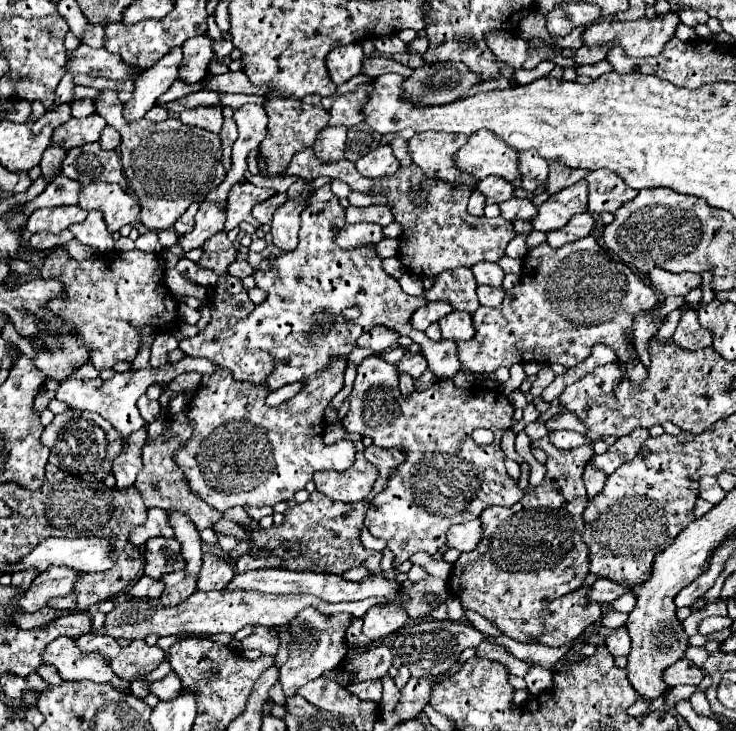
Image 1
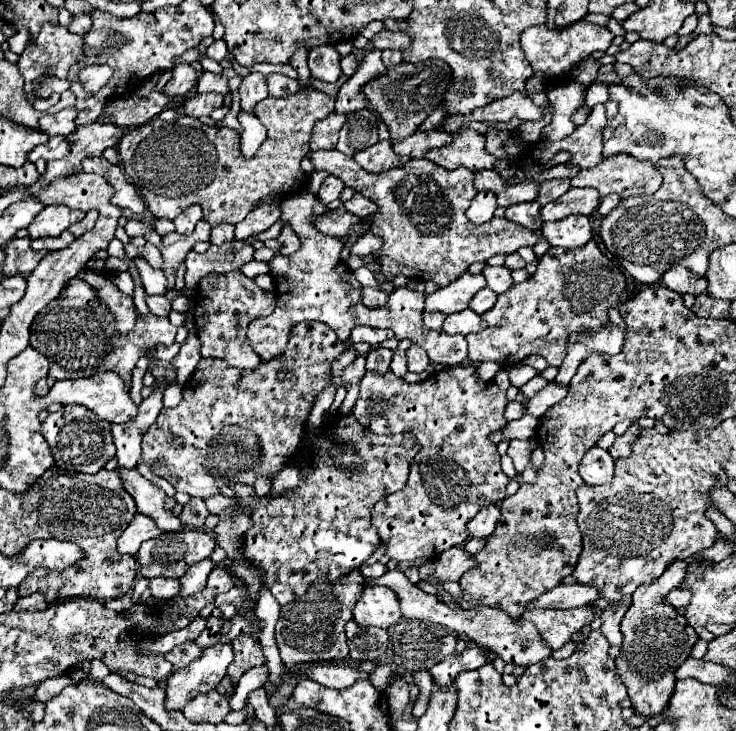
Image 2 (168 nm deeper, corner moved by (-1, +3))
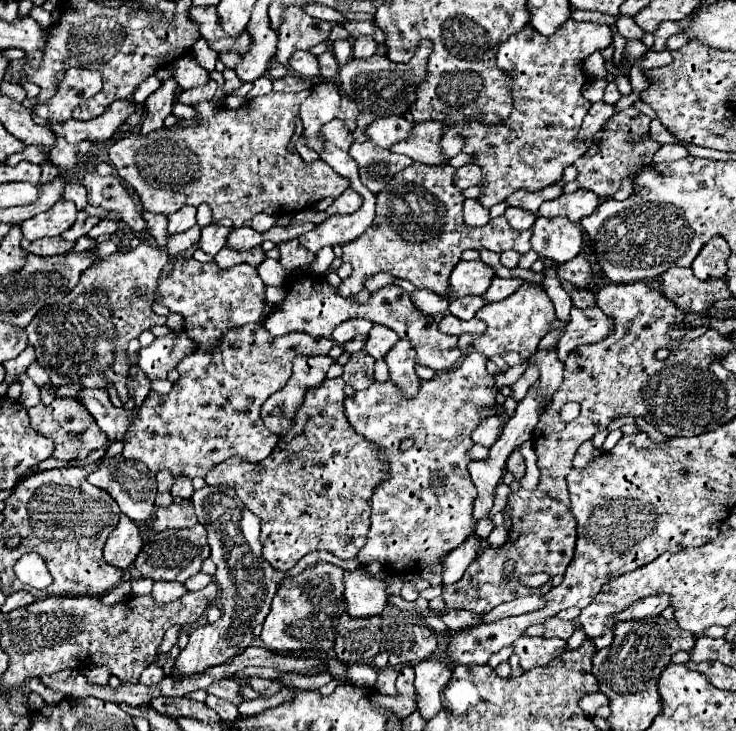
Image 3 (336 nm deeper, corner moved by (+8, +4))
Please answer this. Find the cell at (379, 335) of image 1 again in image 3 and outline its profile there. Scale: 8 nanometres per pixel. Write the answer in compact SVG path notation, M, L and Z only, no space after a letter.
M350 319L350 321L342 323L342 325L338 325L334 329L332 337L334 337L334 341L338 345L342 345L342 343L354 339L356 335L368 335L370 329L372 329L372 323L370 321L366 321L366 319Z

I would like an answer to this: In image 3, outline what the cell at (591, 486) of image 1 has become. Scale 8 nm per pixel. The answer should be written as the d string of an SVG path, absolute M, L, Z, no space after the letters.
M586 441L578 451L576 451L576 457L574 457L574 461L572 461L572 465L574 465L574 469L584 469L590 461L592 461L592 457L594 457L594 445L590 443L590 441Z

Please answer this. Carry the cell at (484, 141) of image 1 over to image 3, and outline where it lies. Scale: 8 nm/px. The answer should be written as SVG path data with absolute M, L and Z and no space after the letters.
M440 121L416 123L412 129L412 137L408 141L392 145L390 151L408 155L412 161L420 161L424 165L446 165L448 159L440 145L442 133L444 125Z

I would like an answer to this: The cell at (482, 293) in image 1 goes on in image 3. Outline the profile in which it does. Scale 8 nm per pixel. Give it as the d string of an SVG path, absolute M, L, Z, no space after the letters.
M466 295L466 297L460 297L456 301L450 301L450 313L460 317L460 319L472 319L476 315L476 311L484 305L484 297L478 297L478 295Z

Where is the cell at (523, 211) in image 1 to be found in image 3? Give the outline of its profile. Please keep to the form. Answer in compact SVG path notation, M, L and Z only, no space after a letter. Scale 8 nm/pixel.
M508 207L506 213L504 213L504 217L508 219L508 223L514 229L530 229L534 225L534 221L536 221L536 215L526 213L526 211L518 209L518 207Z

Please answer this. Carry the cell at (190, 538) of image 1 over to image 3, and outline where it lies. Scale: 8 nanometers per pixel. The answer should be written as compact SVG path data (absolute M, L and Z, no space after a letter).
M116 455L116 457L104 459L100 463L100 467L94 473L90 473L86 479L92 485L108 491L112 495L112 499L120 505L120 511L124 515L128 515L132 521L146 523L146 521L152 519L152 515L154 515L154 497L156 497L156 479L144 463L138 465L138 461L130 461L130 459L124 459L122 455Z

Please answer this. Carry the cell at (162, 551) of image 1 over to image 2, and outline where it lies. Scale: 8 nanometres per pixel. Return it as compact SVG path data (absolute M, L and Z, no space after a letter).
M179 530L179 532L163 532L159 538L155 540L147 540L143 542L143 546L139 548L139 554L135 556L139 562L139 570L145 578L181 578L189 566L209 558L215 550L215 540L203 532L203 530Z

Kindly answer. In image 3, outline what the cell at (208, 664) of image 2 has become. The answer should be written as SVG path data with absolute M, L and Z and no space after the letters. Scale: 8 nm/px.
M206 485L204 489L194 491L192 505L198 521L206 523L210 559L216 563L214 581L220 587L224 613L216 623L202 625L190 633L188 645L176 657L172 677L188 677L192 673L206 671L234 659L238 653L242 653L242 649L248 649L252 641L252 627L264 623L276 593L276 585L284 579L282 573L262 559L262 545L258 541L260 521L250 509L246 509L246 505L242 505L242 501L238 501L234 489Z

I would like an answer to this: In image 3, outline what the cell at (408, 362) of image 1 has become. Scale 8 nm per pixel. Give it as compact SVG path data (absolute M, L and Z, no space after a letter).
M398 341L388 351L384 361L390 367L390 379L402 389L404 397L408 397L408 399L414 397L418 391L418 375L414 371L416 353L414 353L414 347L410 345L410 341Z

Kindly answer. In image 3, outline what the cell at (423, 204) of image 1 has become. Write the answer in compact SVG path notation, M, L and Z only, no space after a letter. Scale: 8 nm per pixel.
M414 163L414 165L406 167L402 173L396 173L390 179L386 189L376 195L378 197L376 199L376 215L378 217L374 219L374 223L366 229L366 233L362 237L344 245L342 261L348 261L354 271L338 287L338 293L342 293L342 297L352 297L352 295L360 293L364 289L364 281L370 275L376 275L380 271L392 273L394 277L400 277L400 279L408 279L418 289L430 289L438 295L446 295L448 293L448 277L450 277L454 265L460 261L462 251L466 251L466 249L476 249L476 251L488 249L488 251L494 251L494 253L502 253L502 251L508 251L508 249L514 249L518 253L528 253L530 251L532 233L512 229L508 225L506 217L496 217L496 219L488 221L488 225L484 225L484 227L470 227L462 221L464 195L462 195L462 189L458 189L454 185L454 171L456 169L452 165L434 167L434 165Z

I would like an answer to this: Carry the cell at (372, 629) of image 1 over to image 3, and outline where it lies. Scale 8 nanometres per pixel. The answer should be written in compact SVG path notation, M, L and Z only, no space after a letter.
M364 569L358 571L346 571L344 575L344 599L348 603L348 615L354 619L362 617L374 617L380 615L388 601L386 601L386 585L368 573Z

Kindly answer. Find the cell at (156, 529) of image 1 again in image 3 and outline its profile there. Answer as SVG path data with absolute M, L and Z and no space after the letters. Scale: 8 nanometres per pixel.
M122 515L118 527L110 533L104 545L104 559L110 565L126 569L136 559L138 551L142 549L142 543L144 543L142 529L132 519Z

